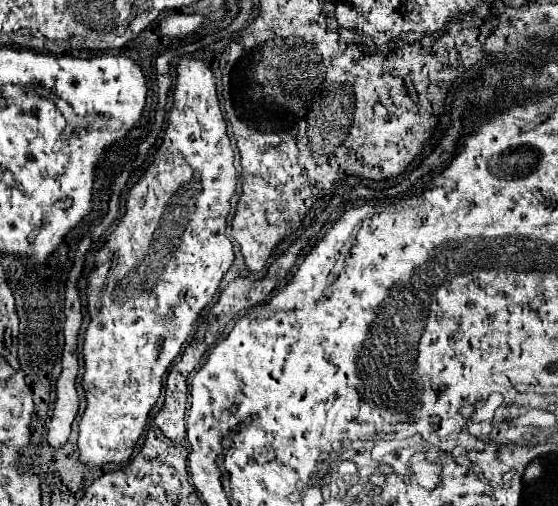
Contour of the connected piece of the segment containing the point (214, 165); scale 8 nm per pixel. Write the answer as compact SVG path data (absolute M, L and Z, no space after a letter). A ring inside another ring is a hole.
M181 59L177 65L177 85L175 85L175 95L173 95L173 109L169 115L169 127L165 131L163 137L163 145L159 147L155 161L149 165L149 169L143 173L143 177L135 183L135 189L129 191L127 197L127 211L123 215L123 219L119 221L119 225L115 227L115 231L109 235L107 243L101 247L101 251L97 251L95 255L95 271L89 275L89 315L91 315L91 323L87 327L85 333L85 341L83 341L83 359L85 359L85 375L83 375L83 389L87 395L87 409L81 417L79 423L79 459L85 465L91 467L101 467L105 463L127 463L131 453L133 453L133 445L137 443L137 439L141 437L145 423L147 423L147 415L151 411L151 407L157 403L159 395L161 395L161 379L167 373L169 365L175 361L175 357L181 351L181 345L187 341L193 323L197 321L199 313L203 311L203 307L207 303L211 303L221 277L225 275L225 271L231 267L233 263L233 245L231 241L225 237L225 217L229 213L229 201L235 193L235 185L237 185L237 171L233 167L233 149L231 149L231 141L227 137L227 125L225 125L225 117L221 113L219 107L219 99L217 99L217 91L215 91L215 79L211 69L199 61L199 59Z

